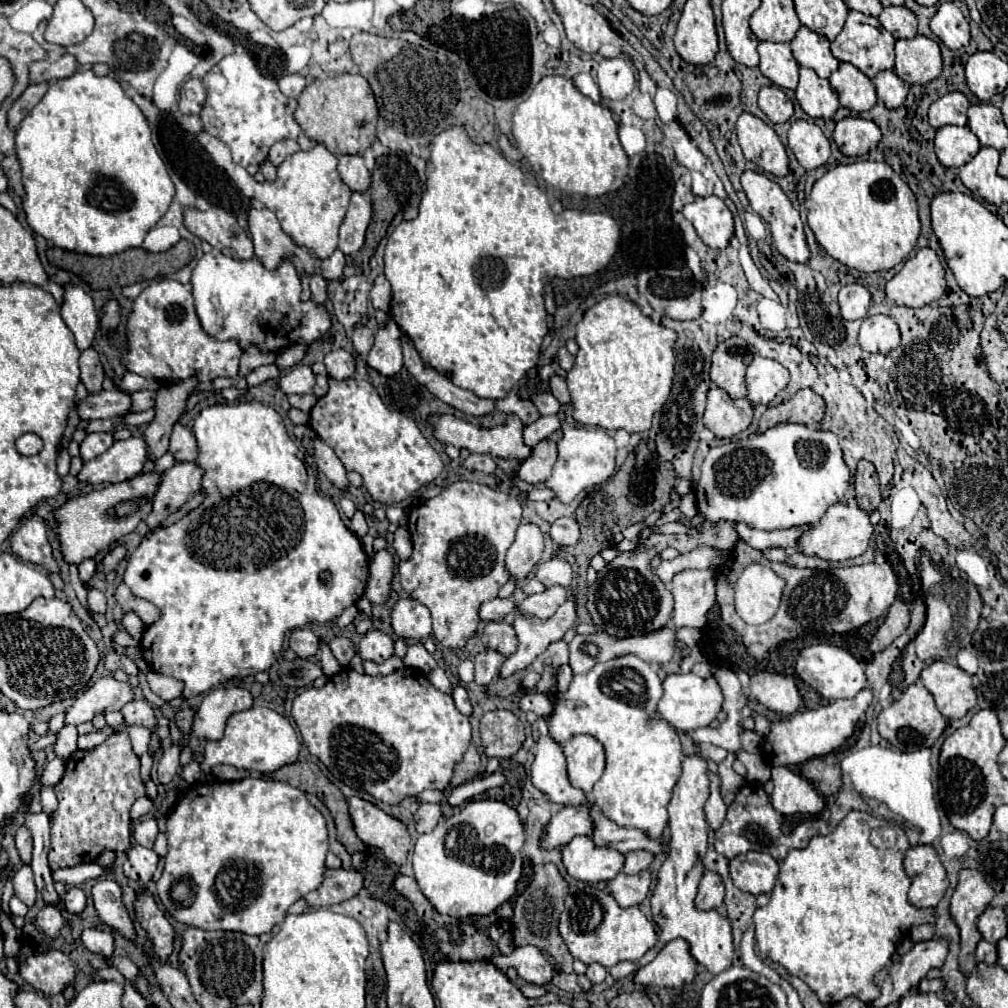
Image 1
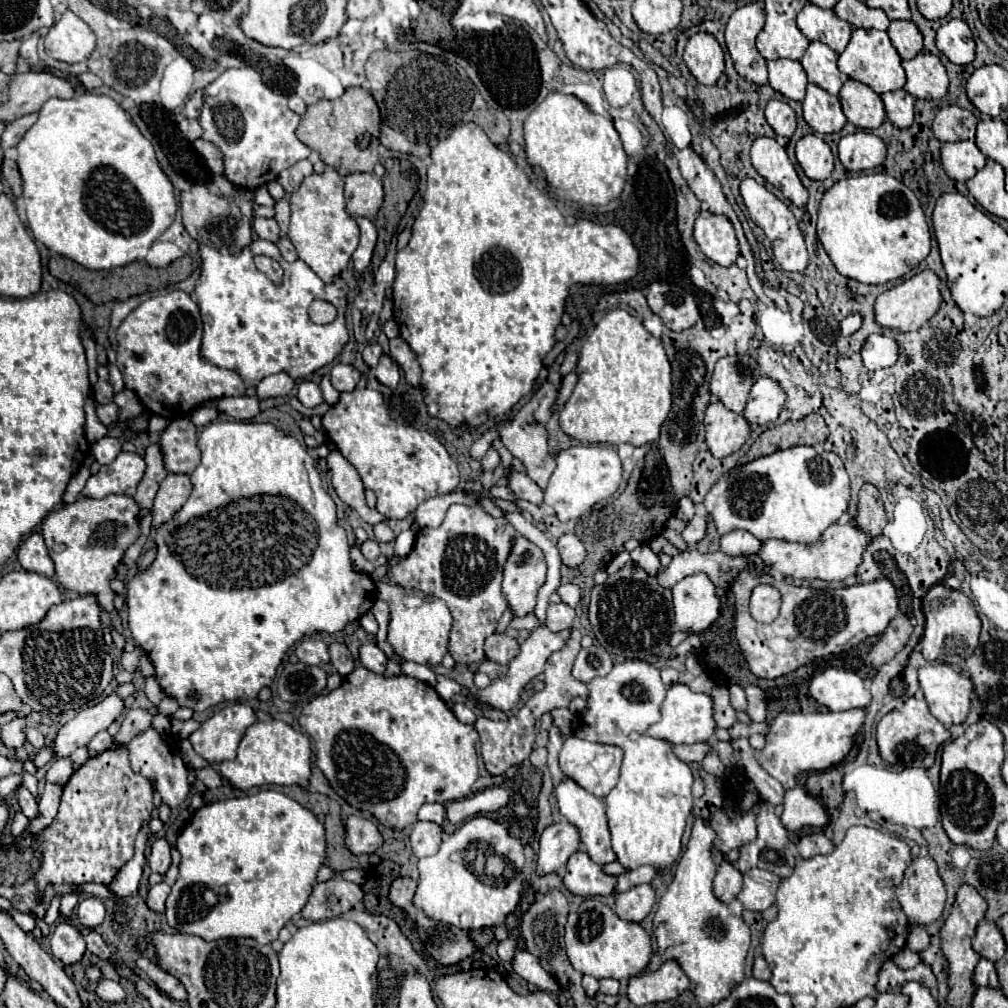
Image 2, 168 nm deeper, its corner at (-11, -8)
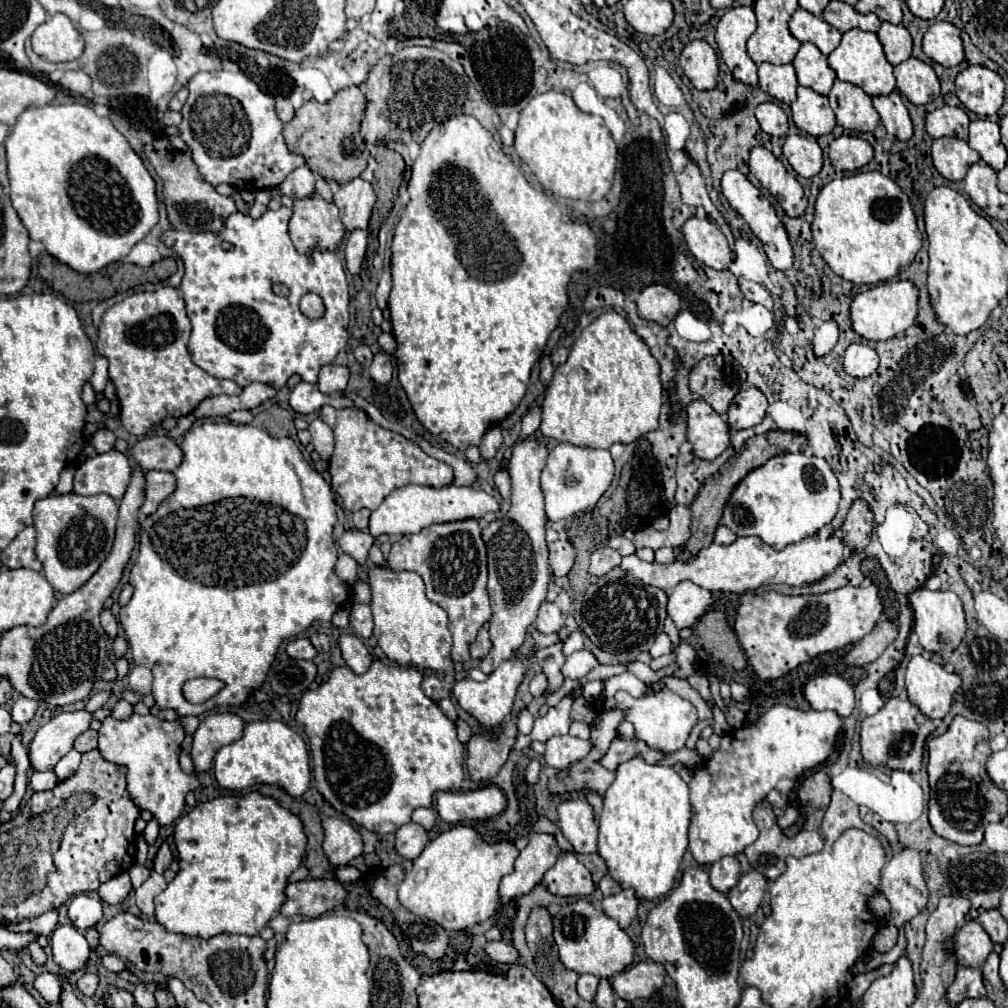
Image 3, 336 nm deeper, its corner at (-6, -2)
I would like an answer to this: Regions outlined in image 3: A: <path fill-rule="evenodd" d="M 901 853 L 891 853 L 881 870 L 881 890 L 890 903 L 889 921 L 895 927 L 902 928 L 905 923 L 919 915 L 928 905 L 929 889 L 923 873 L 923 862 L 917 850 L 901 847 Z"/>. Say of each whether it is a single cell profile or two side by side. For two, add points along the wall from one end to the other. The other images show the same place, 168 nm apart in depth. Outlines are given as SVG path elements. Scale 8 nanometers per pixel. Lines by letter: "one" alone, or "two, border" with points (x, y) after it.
A: one

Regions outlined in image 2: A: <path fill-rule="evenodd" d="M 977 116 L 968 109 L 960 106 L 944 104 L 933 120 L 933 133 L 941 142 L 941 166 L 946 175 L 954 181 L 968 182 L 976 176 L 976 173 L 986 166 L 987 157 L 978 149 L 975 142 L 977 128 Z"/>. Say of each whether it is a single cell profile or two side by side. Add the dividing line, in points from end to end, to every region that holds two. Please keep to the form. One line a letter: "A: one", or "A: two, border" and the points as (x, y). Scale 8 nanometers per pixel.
A: two, border (974, 141), (965, 139), (946, 141), (941, 144)

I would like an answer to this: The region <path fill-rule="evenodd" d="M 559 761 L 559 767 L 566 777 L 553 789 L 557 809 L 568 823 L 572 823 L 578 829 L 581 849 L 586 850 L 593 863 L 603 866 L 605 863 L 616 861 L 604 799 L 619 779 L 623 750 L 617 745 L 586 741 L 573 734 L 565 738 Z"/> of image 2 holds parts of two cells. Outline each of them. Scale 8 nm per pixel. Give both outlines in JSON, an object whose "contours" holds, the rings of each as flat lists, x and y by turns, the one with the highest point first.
{"contours":[[[573,734,565,738,559,761,559,767,566,776,565,778,572,779,588,793,604,800,619,779,623,763,623,750,617,745,586,741]],[[570,778,562,780,553,790,553,795,557,800,557,809,563,818,568,820,568,823,572,823,578,829,581,849,586,850,593,863,603,866,605,863,616,861,617,857,611,845,611,834,608,828,604,800,588,793]]]}

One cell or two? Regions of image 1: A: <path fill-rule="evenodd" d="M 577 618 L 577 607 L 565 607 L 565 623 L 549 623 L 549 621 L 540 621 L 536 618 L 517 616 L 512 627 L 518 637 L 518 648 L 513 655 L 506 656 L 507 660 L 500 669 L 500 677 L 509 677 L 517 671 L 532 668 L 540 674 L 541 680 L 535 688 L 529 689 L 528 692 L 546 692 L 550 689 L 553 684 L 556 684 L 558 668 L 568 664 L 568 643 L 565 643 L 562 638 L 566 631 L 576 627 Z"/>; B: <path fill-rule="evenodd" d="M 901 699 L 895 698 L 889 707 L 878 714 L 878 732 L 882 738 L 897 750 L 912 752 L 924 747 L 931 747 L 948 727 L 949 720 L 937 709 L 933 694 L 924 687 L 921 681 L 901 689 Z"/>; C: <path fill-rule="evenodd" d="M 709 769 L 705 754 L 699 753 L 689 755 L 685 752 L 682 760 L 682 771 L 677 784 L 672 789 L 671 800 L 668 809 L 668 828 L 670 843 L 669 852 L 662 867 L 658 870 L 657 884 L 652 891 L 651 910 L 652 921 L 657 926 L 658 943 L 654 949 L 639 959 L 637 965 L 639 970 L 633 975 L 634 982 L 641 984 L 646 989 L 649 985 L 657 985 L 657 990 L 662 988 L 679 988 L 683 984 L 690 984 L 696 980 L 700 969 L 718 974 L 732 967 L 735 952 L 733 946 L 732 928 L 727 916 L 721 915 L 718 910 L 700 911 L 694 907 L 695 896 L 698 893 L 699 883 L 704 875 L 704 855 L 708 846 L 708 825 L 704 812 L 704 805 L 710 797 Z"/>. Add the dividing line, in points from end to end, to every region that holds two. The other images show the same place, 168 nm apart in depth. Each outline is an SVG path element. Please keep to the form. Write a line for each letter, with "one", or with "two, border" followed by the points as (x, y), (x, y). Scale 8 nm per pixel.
A: two, border (561, 640), (556, 640), (541, 652), (532, 661), (530, 667)
B: one
C: two, border (640, 968), (656, 955), (669, 940), (678, 937), (688, 944), (689, 953), (701, 968)

